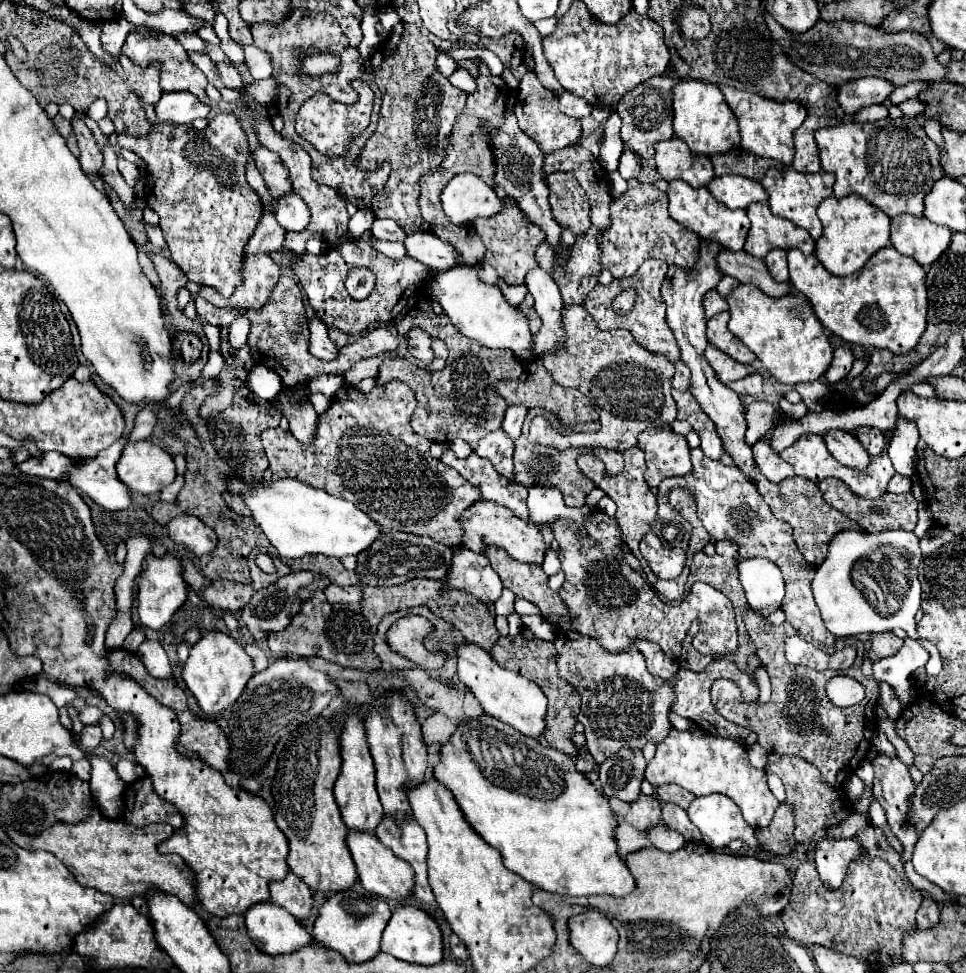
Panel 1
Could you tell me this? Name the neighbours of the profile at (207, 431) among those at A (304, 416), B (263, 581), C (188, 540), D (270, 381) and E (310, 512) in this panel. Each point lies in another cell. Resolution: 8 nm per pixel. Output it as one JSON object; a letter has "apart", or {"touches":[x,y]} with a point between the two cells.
{"A":{"touches":[277,408]},"B":{"touches":[247,563]},"C":{"touches":[202,522]},"D":{"touches":[255,394]},"E":{"touches":[243,476]}}

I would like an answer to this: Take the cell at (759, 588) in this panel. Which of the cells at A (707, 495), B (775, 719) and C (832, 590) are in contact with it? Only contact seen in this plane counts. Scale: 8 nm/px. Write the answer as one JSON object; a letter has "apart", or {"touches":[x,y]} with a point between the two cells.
{"A":{"touches":[779,570]},"B":{"touches":[758,613]},"C":"apart"}

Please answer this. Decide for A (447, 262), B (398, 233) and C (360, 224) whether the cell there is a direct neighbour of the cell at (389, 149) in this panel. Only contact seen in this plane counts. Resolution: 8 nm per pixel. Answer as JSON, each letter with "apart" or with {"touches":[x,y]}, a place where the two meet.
{"A":{"touches":[418,230]},"B":{"touches":[395,222]},"C":{"touches":[373,212]}}

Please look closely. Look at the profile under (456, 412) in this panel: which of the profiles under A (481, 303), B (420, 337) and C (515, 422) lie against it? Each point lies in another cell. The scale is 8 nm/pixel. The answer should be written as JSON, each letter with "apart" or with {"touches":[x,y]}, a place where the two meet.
{"A":{"touches":[478,342]},"B":{"touches":[422,329]},"C":{"touches":[503,417]}}

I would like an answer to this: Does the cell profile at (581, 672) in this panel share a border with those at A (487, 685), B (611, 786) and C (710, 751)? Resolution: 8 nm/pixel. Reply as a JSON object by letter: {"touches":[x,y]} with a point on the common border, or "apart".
{"A":"apart","B":{"touches":[616,752]},"C":{"touches":[666,736]}}

